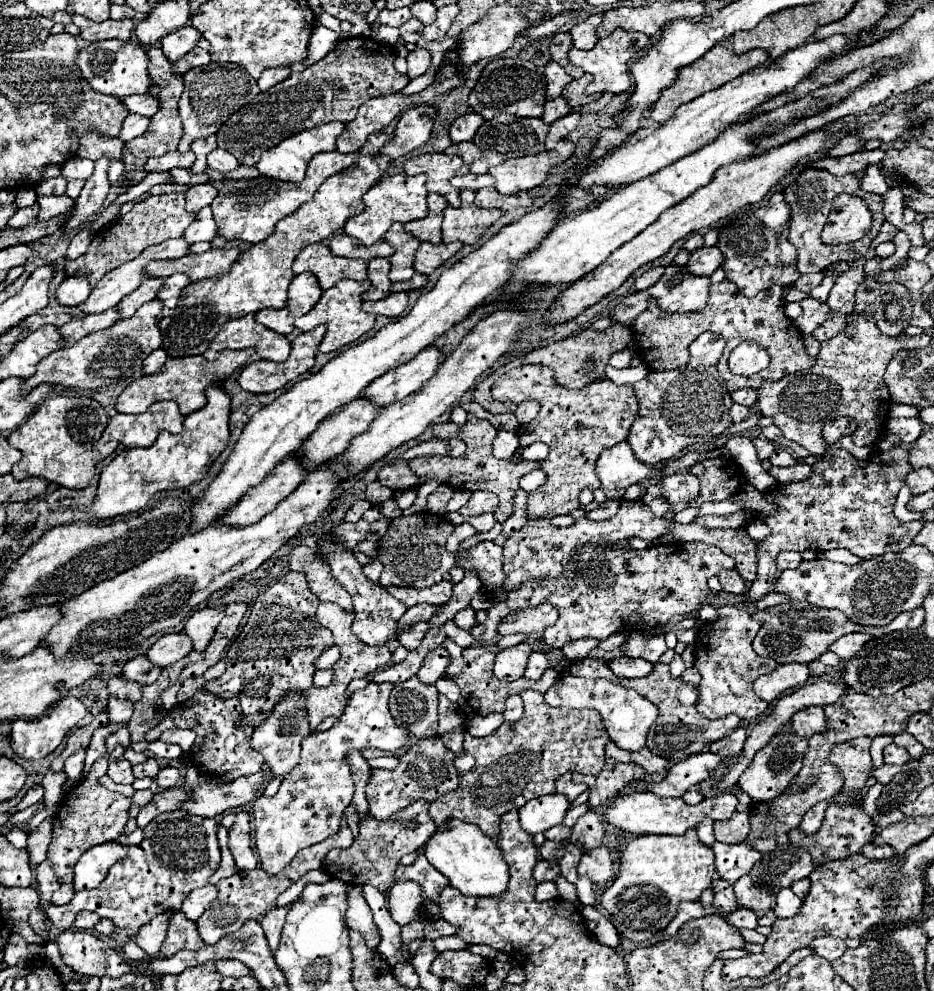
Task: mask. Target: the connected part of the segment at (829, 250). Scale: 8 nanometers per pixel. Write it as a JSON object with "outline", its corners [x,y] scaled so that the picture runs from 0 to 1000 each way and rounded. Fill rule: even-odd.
{"outline":[[[864,170],[860,172],[849,186],[845,186],[840,192],[840,202],[847,210],[847,220],[845,220],[845,244],[853,250],[853,274],[858,276],[866,276],[866,274],[879,274],[881,270],[890,268],[892,264],[896,262],[907,262],[907,264],[915,264],[920,260],[926,258],[930,246],[935,244],[935,240],[941,236],[941,230],[943,226],[948,224],[948,218],[945,218],[945,202],[943,198],[939,196],[928,196],[920,190],[920,182],[913,178],[913,176],[905,176],[905,178],[892,178],[890,174],[885,172],[873,172],[873,170]],[[900,194],[907,194],[907,196],[915,196],[915,198],[922,198],[928,202],[933,214],[935,214],[935,230],[930,236],[926,236],[922,242],[918,244],[911,244],[911,246],[896,246],[896,248],[890,248],[890,246],[881,246],[879,244],[879,232],[883,228],[883,222],[885,222],[885,216],[888,216],[888,208],[892,204],[892,200]]]}

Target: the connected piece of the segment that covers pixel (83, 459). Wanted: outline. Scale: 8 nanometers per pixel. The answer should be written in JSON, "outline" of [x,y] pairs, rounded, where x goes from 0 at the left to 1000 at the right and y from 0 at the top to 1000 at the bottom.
{"outline":[[[57,400],[48,402],[40,412],[42,414],[10,440],[10,448],[25,458],[25,462],[14,470],[12,478],[16,480],[16,484],[44,480],[52,486],[78,494],[95,490],[104,470],[100,448],[108,442],[117,420],[97,402]]]}

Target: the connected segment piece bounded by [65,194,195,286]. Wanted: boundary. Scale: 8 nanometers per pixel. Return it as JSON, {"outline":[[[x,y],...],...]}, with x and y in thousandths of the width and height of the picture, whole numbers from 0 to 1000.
{"outline":[[[175,196],[175,198],[162,198],[153,204],[147,204],[140,214],[130,218],[119,228],[104,234],[102,242],[97,244],[95,252],[85,258],[82,262],[70,264],[72,279],[91,279],[95,281],[97,289],[102,289],[117,272],[138,264],[140,260],[149,258],[155,250],[164,246],[172,246],[181,240],[196,238],[198,230],[209,222],[209,216],[198,214],[198,196]]]}

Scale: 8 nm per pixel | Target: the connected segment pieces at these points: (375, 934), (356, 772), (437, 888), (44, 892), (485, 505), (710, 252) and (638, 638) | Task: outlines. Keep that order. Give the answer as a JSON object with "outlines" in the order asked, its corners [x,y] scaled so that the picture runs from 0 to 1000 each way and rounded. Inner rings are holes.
{"outlines":[[[[374,894],[372,896],[372,920],[369,920],[369,932],[372,936],[378,936],[389,942],[393,949],[393,957],[401,959],[406,955],[406,938],[401,936],[397,916],[389,906],[389,896],[387,894]]],[[[376,757],[374,763],[372,763],[372,769],[376,773],[376,783],[378,783],[378,789],[380,789],[378,809],[382,811],[384,825],[389,825],[389,823],[395,821],[395,811],[391,807],[391,793],[393,793],[393,787],[397,783],[397,775],[393,773],[393,767],[384,761],[384,757]]],[[[449,862],[449,866],[440,874],[427,874],[423,878],[423,890],[436,890],[436,888],[446,890],[451,894],[453,908],[466,912],[470,912],[470,900],[481,894],[479,886],[457,870],[455,862]]],[[[52,868],[44,870],[44,872],[37,876],[37,886],[40,886],[40,896],[42,896],[42,900],[44,900],[46,910],[52,910],[52,908],[55,908],[55,902],[63,896],[63,886],[59,884],[59,880],[57,880]]],[[[506,496],[504,505],[491,515],[494,521],[513,521],[532,515],[533,502],[526,496]]],[[[761,248],[761,250],[748,250],[738,258],[736,264],[736,272],[742,274],[744,279],[761,279],[770,268],[772,268],[772,254],[770,250]]],[[[678,638],[671,642],[667,650],[667,660],[673,664],[691,664],[695,668],[706,668],[706,662],[714,656],[710,642],[691,644],[686,638]]]]}

